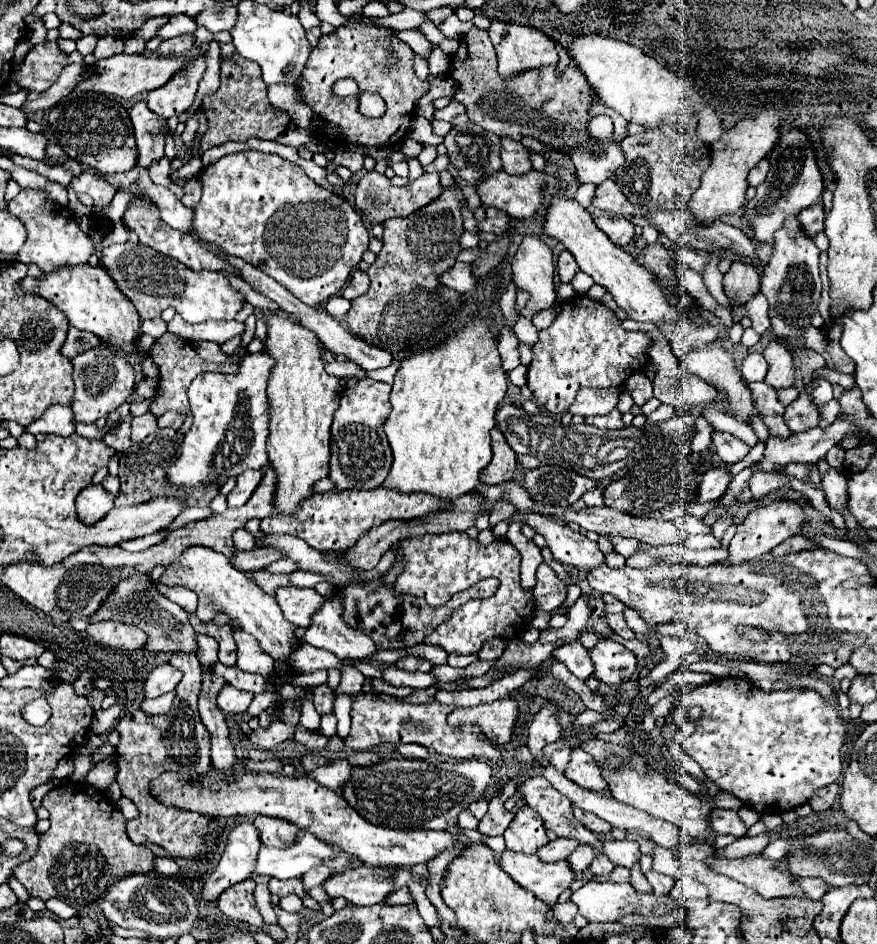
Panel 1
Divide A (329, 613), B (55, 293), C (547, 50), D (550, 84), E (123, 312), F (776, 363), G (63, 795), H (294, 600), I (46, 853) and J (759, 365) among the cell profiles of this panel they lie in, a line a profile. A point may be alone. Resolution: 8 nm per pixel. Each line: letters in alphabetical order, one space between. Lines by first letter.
A
B E
C
D
F
G I
H
J

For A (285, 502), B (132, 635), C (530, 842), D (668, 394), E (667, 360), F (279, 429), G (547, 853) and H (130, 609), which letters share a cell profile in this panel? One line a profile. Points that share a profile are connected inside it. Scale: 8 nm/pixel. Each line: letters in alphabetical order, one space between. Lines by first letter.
A F
B
C
D E
G
H

